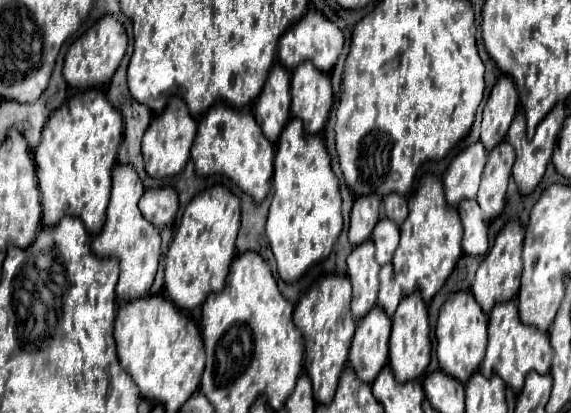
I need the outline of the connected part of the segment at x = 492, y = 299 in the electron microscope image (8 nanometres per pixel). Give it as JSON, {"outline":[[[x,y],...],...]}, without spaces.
{"outline":[[[518,217],[510,219],[502,231],[496,235],[494,245],[490,247],[488,255],[484,257],[484,261],[480,263],[478,271],[476,271],[476,279],[472,285],[472,293],[476,297],[476,301],[480,303],[480,307],[484,309],[484,313],[488,313],[492,309],[494,303],[498,301],[508,301],[518,293],[520,287],[520,269],[522,269],[522,247],[524,247],[524,225]]]}

